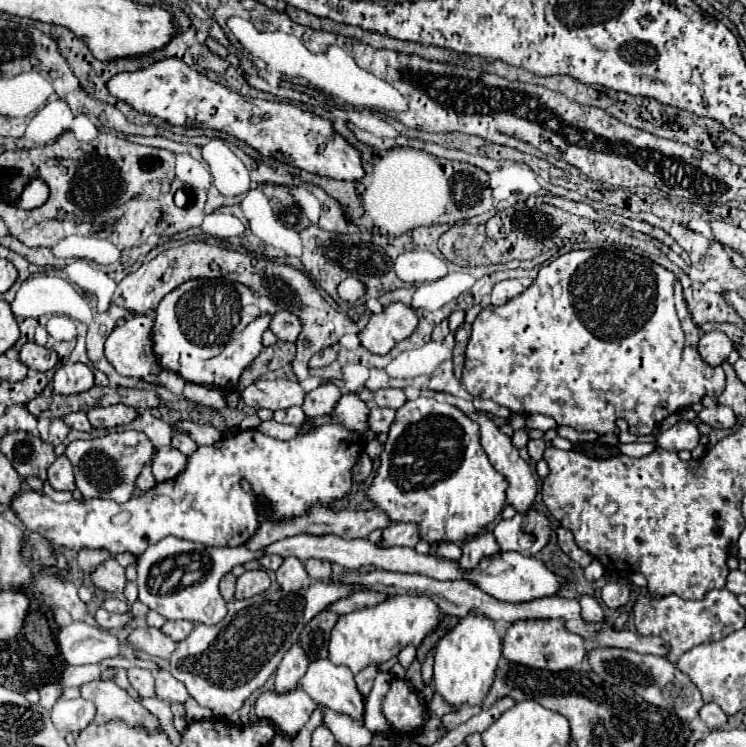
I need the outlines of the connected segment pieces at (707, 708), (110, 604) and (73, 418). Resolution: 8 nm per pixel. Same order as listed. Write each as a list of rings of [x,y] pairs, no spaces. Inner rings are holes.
[[[709,702],[709,704],[703,704],[701,712],[699,712],[699,718],[707,724],[707,728],[715,730],[717,726],[723,726],[727,722],[727,714],[715,704],[715,702]]]
[[[113,596],[105,598],[103,608],[105,608],[107,612],[127,612],[127,610],[129,610],[129,606],[127,606],[125,600],[119,600],[119,598],[113,598]]]
[[[73,412],[73,414],[65,416],[63,420],[65,420],[71,428],[75,428],[75,430],[91,432],[91,424],[89,424],[89,420],[87,420],[87,414],[85,414],[85,412]]]

